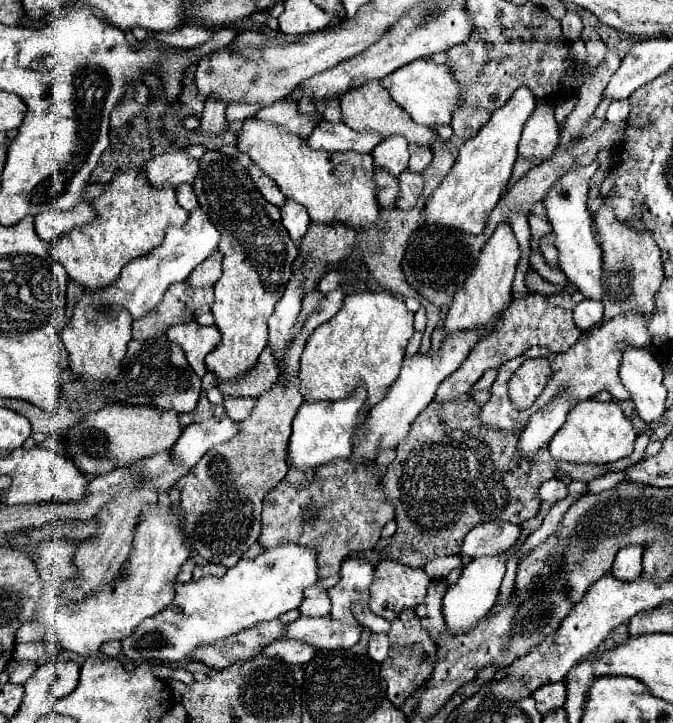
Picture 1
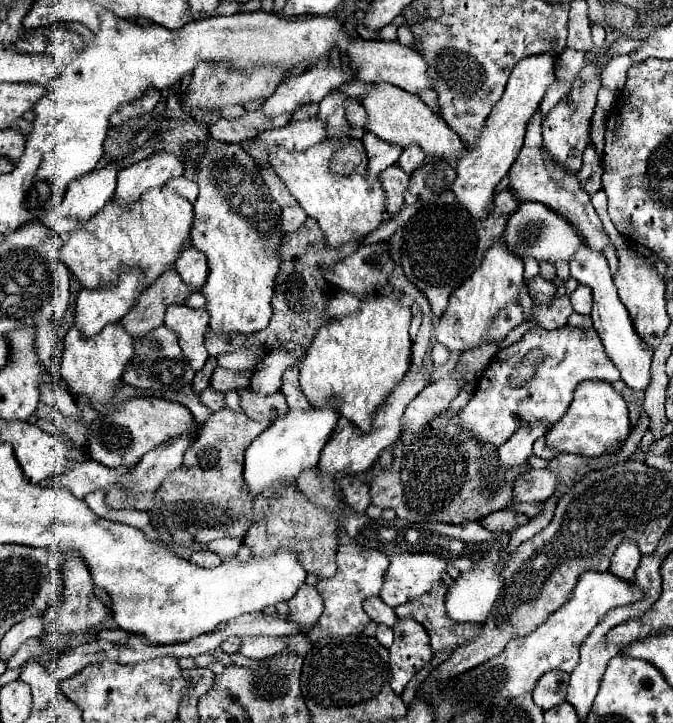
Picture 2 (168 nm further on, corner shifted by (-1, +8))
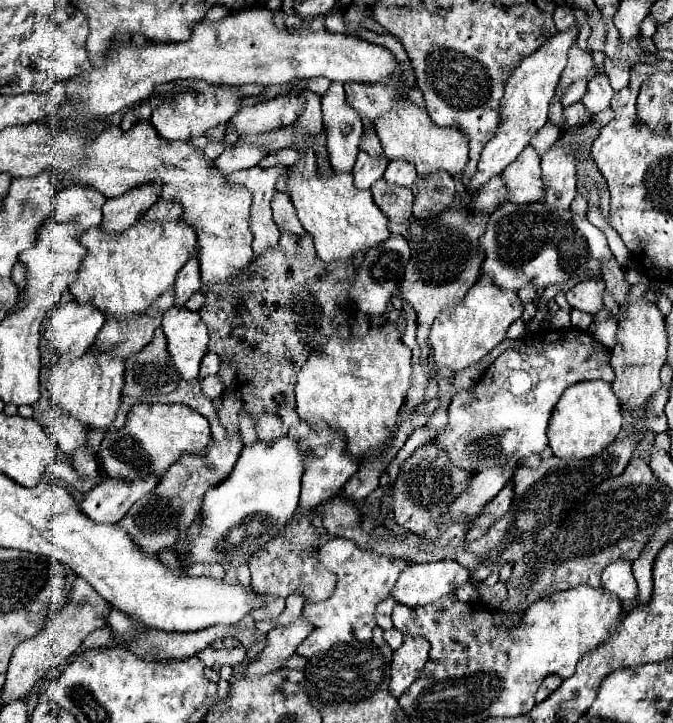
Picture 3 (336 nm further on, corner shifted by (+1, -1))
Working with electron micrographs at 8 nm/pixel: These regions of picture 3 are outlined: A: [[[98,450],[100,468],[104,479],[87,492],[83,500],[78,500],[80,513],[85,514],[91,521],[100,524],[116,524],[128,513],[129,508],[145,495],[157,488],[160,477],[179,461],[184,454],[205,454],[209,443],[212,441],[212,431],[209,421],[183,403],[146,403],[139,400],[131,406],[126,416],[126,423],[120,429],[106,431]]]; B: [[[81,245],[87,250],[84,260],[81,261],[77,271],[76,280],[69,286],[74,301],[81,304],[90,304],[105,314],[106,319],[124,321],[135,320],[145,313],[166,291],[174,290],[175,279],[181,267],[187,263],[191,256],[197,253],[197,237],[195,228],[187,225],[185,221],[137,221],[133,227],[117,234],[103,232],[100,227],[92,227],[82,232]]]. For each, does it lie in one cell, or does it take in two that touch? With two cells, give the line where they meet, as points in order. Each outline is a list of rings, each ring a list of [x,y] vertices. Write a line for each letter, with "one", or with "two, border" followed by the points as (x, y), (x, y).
A: two, border (104, 477), (109, 476), (132, 480), (137, 477), (148, 477), (152, 473), (159, 477)
B: one

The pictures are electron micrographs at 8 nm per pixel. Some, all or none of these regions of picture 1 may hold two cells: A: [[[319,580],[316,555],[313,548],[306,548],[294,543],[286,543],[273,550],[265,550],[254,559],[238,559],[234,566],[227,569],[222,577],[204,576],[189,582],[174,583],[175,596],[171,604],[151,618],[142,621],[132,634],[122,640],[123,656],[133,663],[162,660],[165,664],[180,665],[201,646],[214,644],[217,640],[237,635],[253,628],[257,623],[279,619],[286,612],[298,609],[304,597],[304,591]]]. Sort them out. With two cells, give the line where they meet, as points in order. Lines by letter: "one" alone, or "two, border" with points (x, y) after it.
A: one

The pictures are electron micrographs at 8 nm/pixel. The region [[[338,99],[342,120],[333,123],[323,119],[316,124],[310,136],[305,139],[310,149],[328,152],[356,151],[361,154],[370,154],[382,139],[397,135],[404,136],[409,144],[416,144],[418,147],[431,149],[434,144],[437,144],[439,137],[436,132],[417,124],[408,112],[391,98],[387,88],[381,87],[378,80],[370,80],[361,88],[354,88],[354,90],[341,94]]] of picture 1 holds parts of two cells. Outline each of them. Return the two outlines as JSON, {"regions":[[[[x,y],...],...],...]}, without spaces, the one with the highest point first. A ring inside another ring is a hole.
{"regions":[[[[370,80],[361,88],[354,88],[339,96],[339,103],[342,112],[342,120],[355,132],[376,132],[379,137],[391,138],[397,135],[404,136],[409,144],[416,144],[418,147],[433,148],[437,144],[438,135],[431,128],[417,124],[404,108],[395,102],[387,88],[381,87],[380,81]]],[[[323,119],[314,126],[314,130],[306,137],[305,142],[315,151],[356,151],[370,154],[382,139],[376,132],[355,132],[344,122],[333,123]]]]}

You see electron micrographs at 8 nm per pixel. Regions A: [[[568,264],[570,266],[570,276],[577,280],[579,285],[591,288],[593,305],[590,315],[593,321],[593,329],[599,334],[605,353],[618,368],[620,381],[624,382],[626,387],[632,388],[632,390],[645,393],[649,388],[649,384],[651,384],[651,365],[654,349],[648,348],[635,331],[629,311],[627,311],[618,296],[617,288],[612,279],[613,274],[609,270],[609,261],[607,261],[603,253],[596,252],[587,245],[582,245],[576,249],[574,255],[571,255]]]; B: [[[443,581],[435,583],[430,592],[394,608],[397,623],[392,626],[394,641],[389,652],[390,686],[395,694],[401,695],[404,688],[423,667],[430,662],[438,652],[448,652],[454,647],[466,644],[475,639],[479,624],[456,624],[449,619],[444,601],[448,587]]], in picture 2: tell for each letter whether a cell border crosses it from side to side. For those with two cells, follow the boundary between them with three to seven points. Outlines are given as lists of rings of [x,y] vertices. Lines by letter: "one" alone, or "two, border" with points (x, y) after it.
A: one
B: two, border (398, 617), (412, 617), (422, 626), (428, 635), (430, 648), (434, 654)

